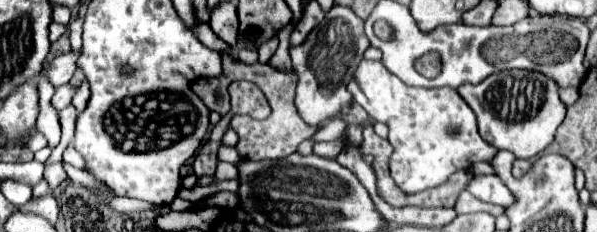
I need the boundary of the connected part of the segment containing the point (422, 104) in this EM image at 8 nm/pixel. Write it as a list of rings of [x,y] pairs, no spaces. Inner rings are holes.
[[[365,59],[359,63],[355,71],[355,83],[369,101],[369,117],[389,127],[389,143],[395,147],[395,153],[389,163],[391,177],[395,185],[407,195],[437,187],[445,183],[445,179],[451,173],[459,169],[469,169],[477,161],[489,161],[497,153],[495,147],[491,147],[487,141],[481,139],[481,135],[477,133],[477,121],[471,107],[461,99],[461,95],[453,87],[439,87],[439,89],[409,87],[401,79],[397,79],[391,71],[387,71],[381,61],[365,61]],[[451,129],[457,129],[457,135],[449,135]]]

